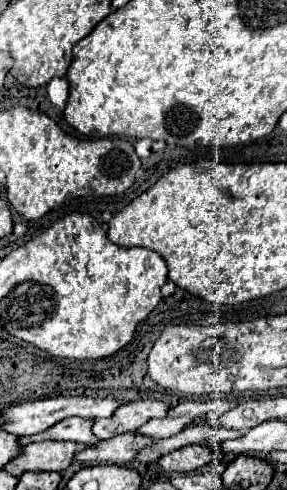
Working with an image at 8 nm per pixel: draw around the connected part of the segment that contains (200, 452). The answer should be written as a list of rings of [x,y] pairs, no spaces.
[[[188,445],[182,449],[176,449],[164,457],[158,459],[158,465],[164,471],[176,471],[176,473],[186,473],[186,471],[194,471],[206,463],[210,463],[212,459],[220,457],[222,451],[220,449],[210,449],[204,445]]]

